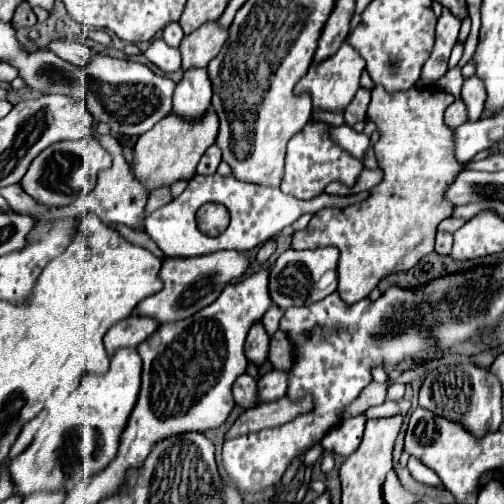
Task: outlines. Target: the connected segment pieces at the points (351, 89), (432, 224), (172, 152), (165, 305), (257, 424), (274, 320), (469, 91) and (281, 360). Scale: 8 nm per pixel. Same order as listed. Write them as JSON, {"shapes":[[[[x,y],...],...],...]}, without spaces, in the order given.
{"shapes":[[[[342,43],[342,47],[328,57],[326,61],[312,65],[308,69],[308,73],[302,77],[302,81],[294,87],[296,95],[308,93],[312,97],[312,107],[314,109],[322,109],[322,111],[332,111],[332,113],[340,113],[346,111],[346,107],[352,103],[358,87],[360,87],[360,75],[364,69],[364,59],[358,51],[354,51],[348,43]]],[[[376,85],[366,119],[374,121],[380,131],[374,151],[384,169],[382,183],[362,203],[314,213],[308,227],[292,235],[294,249],[326,245],[340,249],[338,291],[342,291],[346,303],[368,297],[382,277],[394,271],[406,271],[420,257],[434,251],[436,227],[452,213],[452,205],[444,199],[446,185],[462,169],[462,163],[450,153],[452,129],[444,125],[444,111],[452,101],[454,97],[446,91],[412,87],[408,91],[388,93],[382,85]]],[[[210,109],[210,117],[204,117],[198,125],[190,125],[188,121],[182,121],[180,117],[164,117],[150,129],[150,133],[138,137],[134,147],[134,159],[132,159],[132,173],[134,177],[152,193],[160,185],[170,187],[176,181],[190,181],[196,175],[196,167],[200,163],[200,157],[204,155],[204,149],[210,147],[218,133],[218,117]]],[[[218,251],[218,253],[210,253],[210,255],[202,255],[202,257],[188,257],[188,259],[166,257],[162,261],[162,269],[158,275],[164,283],[162,291],[140,301],[136,305],[136,309],[132,311],[132,315],[150,317],[160,325],[186,319],[186,317],[194,315],[196,311],[200,311],[202,307],[210,305],[218,297],[222,287],[226,283],[236,281],[246,271],[246,267],[248,267],[248,257],[240,251]]],[[[284,397],[272,403],[262,403],[252,409],[246,409],[228,429],[224,441],[234,439],[238,435],[246,435],[252,431],[260,431],[266,427],[278,427],[286,421],[292,421],[298,413],[306,413],[310,409],[310,401],[286,401]]],[[[272,305],[272,307],[270,307],[266,313],[264,313],[262,321],[264,321],[264,327],[266,327],[268,335],[272,335],[272,333],[278,329],[278,321],[280,321],[282,313],[284,313],[284,311],[282,311],[278,305]]],[[[470,77],[462,85],[462,101],[466,103],[466,113],[468,121],[478,121],[482,115],[482,105],[484,105],[484,93],[482,93],[482,83],[478,77]]],[[[276,331],[272,335],[270,351],[268,351],[268,363],[280,371],[286,371],[290,367],[290,343],[286,341],[286,333]]]]}

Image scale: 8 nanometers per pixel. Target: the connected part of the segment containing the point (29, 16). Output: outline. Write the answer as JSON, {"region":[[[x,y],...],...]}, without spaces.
{"region":[[[22,3],[22,5],[16,9],[16,13],[14,13],[14,17],[12,17],[12,25],[14,25],[16,29],[36,25],[36,15],[32,13],[32,9],[30,9],[28,3]]]}

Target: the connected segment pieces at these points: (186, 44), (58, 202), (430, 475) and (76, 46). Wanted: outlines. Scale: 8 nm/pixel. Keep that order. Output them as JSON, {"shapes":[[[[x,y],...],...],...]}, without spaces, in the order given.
{"shapes":[[[[218,23],[202,25],[198,33],[192,33],[182,39],[180,53],[182,53],[182,69],[206,67],[210,59],[218,55],[218,49],[226,41],[226,29],[220,29]]],[[[84,137],[78,141],[60,141],[58,145],[50,145],[44,149],[30,165],[28,173],[20,181],[24,191],[32,195],[36,201],[52,207],[70,205],[78,199],[78,191],[84,195],[90,193],[96,185],[96,175],[100,169],[108,169],[112,163],[110,153],[100,145],[96,137]]],[[[411,456],[409,458],[407,467],[410,471],[410,474],[421,483],[429,486],[442,487],[442,481],[440,481],[440,477],[438,477],[434,471],[426,467],[414,457]]],[[[54,39],[48,49],[74,65],[86,65],[86,61],[90,59],[90,47],[74,39]]]]}

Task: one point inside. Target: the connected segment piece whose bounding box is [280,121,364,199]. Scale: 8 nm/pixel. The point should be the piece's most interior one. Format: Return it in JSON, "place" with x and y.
{"place":[312,161]}

